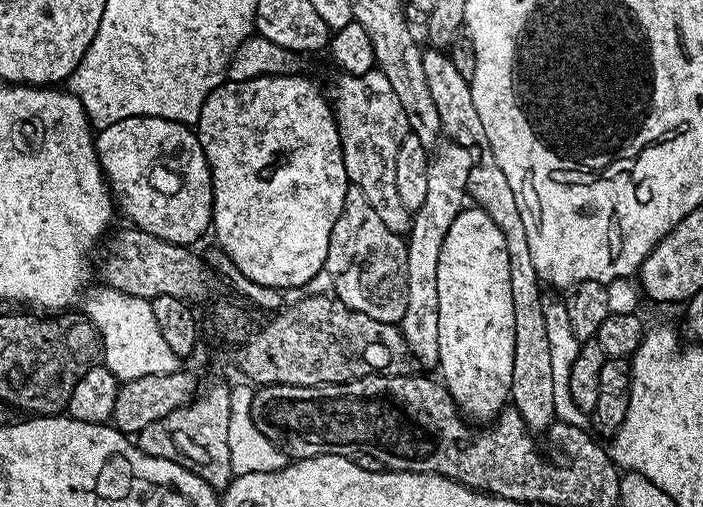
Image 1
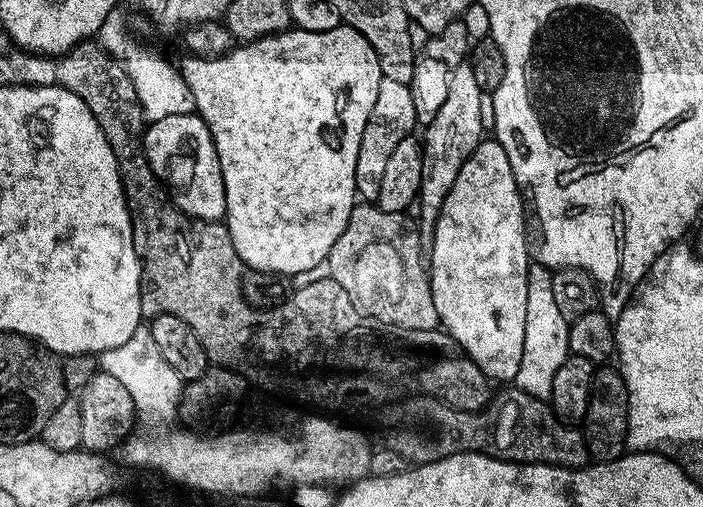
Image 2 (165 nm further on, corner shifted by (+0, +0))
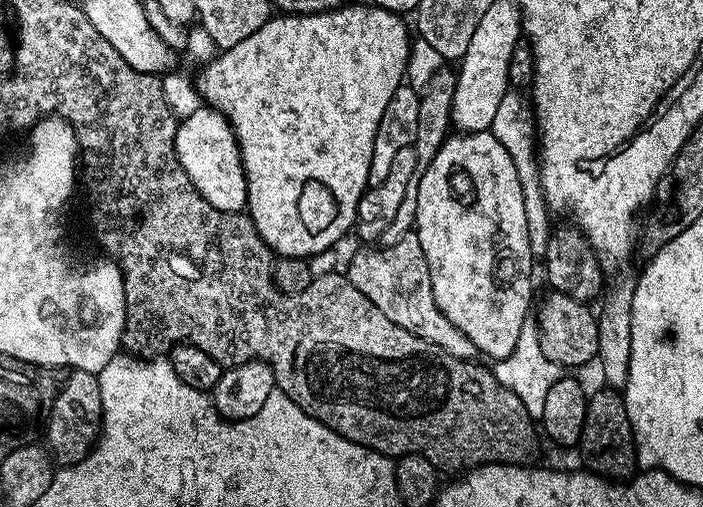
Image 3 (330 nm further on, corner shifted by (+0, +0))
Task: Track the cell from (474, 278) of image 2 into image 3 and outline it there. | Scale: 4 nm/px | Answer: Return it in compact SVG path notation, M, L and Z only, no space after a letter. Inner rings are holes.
M490 130L449 135L436 157L430 162L430 166L426 166L426 174L419 176L415 183L418 186L418 210L414 234L418 242L422 242L422 254L426 254L426 262L430 270L430 286L438 310L446 314L446 318L450 318L450 322L454 322L454 326L458 326L458 330L462 330L462 334L470 338L470 342L474 342L477 353L485 352L492 362L506 359L518 343L524 320L529 319L530 316L528 307L532 304L532 263L534 263L528 237L526 202L522 198L522 182L518 182L518 170L514 170L514 162L510 159L510 154L506 154L506 146L502 146L502 142L498 142L498 138L494 138Z

